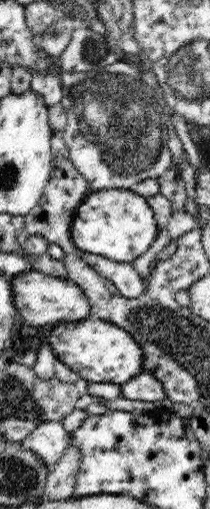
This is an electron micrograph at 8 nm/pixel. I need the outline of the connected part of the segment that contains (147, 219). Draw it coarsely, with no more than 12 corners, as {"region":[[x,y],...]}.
{"region":[[133,189],[90,190],[70,234],[78,251],[132,263],[156,236]]}

